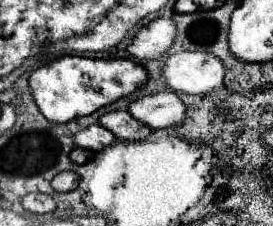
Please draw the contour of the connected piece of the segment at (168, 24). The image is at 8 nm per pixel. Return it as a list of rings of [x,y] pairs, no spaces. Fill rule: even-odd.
[[[160,17],[138,29],[136,37],[128,45],[128,53],[138,61],[158,59],[170,49],[172,41],[174,41],[174,21]]]

